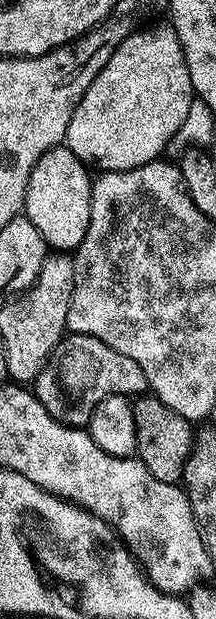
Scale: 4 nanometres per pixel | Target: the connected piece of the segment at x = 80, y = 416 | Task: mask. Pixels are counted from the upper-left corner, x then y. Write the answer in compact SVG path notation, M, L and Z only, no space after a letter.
M69 333L58 343L34 383L36 399L46 408L46 412L50 412L54 420L77 428L87 427L94 408L98 408L106 396L140 396L147 390L146 372L142 372L130 356L114 352L110 344L102 344L102 340L94 336L74 333Z

